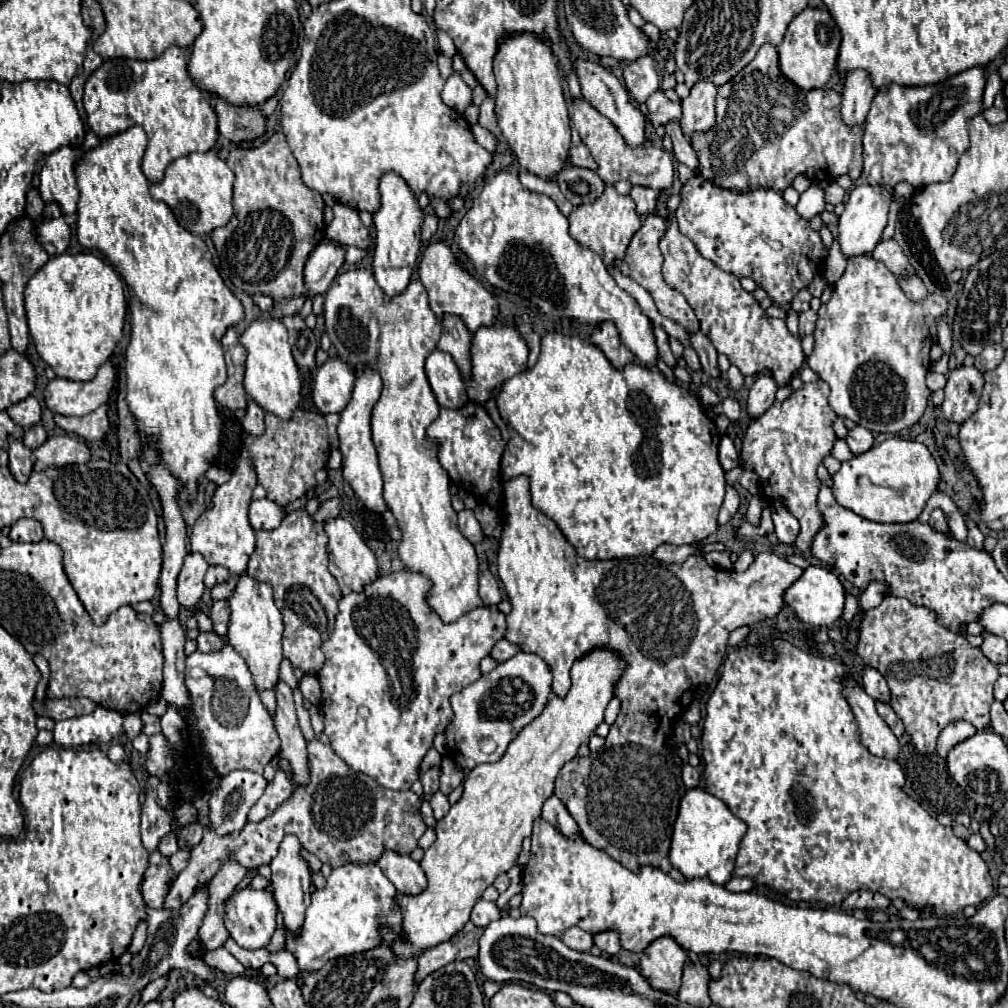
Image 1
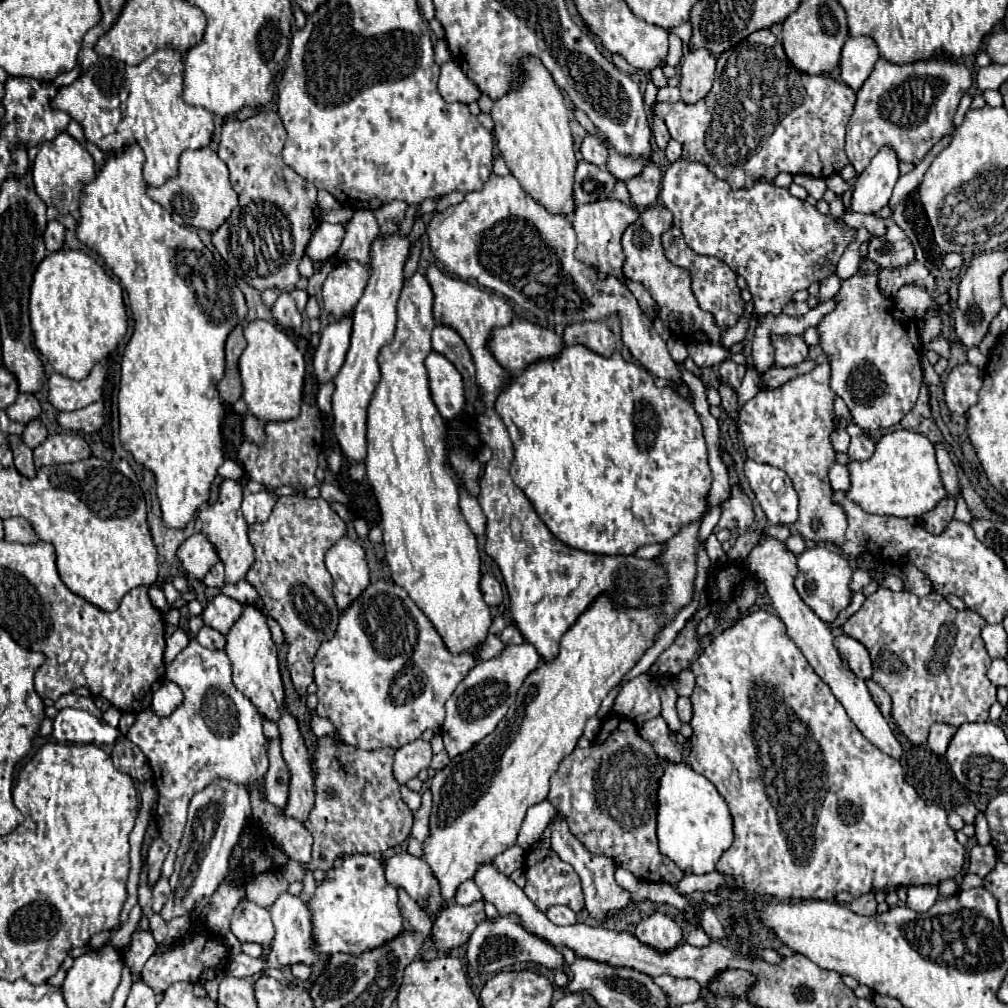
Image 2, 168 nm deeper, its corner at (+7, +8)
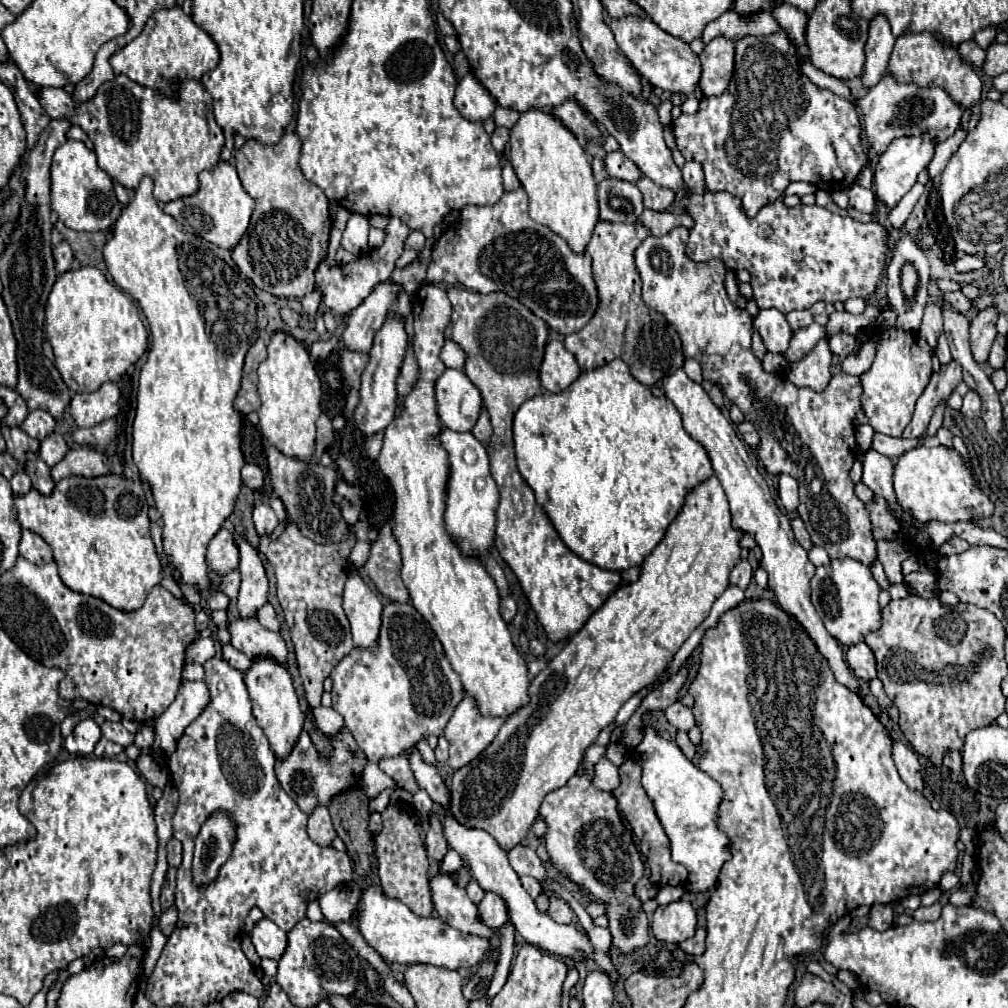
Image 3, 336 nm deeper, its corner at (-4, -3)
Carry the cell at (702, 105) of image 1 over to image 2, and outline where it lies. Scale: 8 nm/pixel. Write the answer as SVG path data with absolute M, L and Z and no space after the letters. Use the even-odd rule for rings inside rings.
M706 49L686 53L680 71L680 99L684 103L696 103L708 95L714 81L716 57Z

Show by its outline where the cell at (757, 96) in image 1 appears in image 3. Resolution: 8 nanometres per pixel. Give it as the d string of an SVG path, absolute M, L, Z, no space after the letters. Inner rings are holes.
M783 30L775 32L775 34L769 34L769 36L743 36L741 40L735 42L735 72L733 72L733 78L731 78L731 84L729 88L721 94L721 96L705 96L701 98L701 104L699 104L699 110L697 114L693 116L687 116L687 114L681 114L677 120L673 120L673 134L675 134L675 142L677 142L677 148L679 152L685 156L685 160L695 160L703 166L703 172L705 172L705 182L707 182L707 190L709 192L729 192L731 196L737 196L743 204L743 210L747 216L757 216L757 212L779 200L787 188L789 182L795 182L795 180L803 180L803 182L811 182L815 188L819 190L825 190L825 192L835 192L835 190L847 190L859 176L859 172L867 166L867 148L863 144L863 130L861 130L861 120L857 116L857 108L849 102L849 100L843 100L839 96L835 96L833 92L829 90L823 90L819 86L815 86L799 68L797 64L797 56L795 56L795 48L791 44L791 40L787 38L787 34Z

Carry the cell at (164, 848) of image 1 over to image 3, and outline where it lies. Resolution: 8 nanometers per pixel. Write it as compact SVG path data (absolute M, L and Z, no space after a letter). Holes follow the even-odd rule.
M169 868L165 874L165 882L161 888L161 908L163 912L175 904L175 868Z

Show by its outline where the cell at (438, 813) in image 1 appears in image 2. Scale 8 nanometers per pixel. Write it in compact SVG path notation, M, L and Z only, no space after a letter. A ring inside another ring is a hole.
M426 789L422 793L422 807L414 813L414 825L412 825L412 837L416 841L424 841L428 835L428 817L430 817L433 806L432 793Z

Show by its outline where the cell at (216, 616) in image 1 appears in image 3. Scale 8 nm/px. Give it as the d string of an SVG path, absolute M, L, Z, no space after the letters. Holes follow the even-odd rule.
M257 618L231 622L229 632L231 644L251 660L255 660L255 656L271 656L271 660L279 660L279 664L287 666L287 648L281 634L263 628Z

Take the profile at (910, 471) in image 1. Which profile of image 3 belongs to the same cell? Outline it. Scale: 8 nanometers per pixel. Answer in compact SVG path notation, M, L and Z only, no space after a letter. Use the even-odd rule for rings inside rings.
M917 446L907 450L897 458L893 474L895 494L899 504L911 512L919 522L939 520L939 522L979 522L989 518L995 510L989 496L981 490L969 464L955 448L947 446Z

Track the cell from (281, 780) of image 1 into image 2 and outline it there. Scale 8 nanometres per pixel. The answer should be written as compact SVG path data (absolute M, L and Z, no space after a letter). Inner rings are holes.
M280 739L268 745L268 761L270 761L270 767L268 767L268 773L264 775L264 793L272 805L284 809L288 801L288 767L282 761Z

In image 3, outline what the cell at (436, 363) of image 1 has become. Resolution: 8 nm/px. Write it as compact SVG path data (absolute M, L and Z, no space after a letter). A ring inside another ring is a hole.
M445 370L437 384L437 414L441 422L457 432L469 432L481 414L481 392L463 370Z

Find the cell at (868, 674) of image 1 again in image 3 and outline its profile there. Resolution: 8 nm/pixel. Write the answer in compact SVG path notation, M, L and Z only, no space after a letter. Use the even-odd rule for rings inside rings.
M859 642L859 644L851 646L845 654L845 660L847 660L847 664L849 664L849 668L853 670L855 676L859 676L863 680L871 680L871 678L877 676L875 656L865 642Z

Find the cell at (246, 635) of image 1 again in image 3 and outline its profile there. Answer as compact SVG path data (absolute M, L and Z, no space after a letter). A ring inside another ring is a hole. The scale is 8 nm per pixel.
M257 658L253 660L253 666L245 674L245 684L249 690L249 696L253 700L253 716L261 730L265 732L269 746L277 758L277 762L285 760L291 754L291 748L295 746L295 740L299 740L299 734L303 730L305 714L301 712L297 692L293 688L291 676L287 668L279 666L275 660L269 658Z

